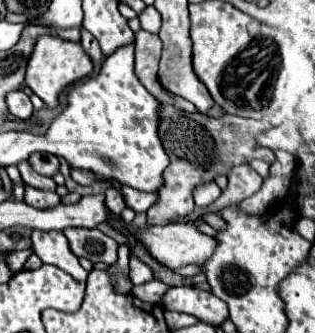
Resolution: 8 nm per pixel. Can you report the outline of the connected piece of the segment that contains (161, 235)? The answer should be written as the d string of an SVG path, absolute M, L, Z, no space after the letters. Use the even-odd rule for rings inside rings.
M118 219L120 225L134 237L138 239L154 259L158 259L162 265L170 267L170 269L178 269L190 263L204 263L210 253L214 253L216 249L216 239L200 233L196 229L196 221L194 223L170 223L170 225L144 225L144 227L134 227L132 223L124 223L122 219Z

